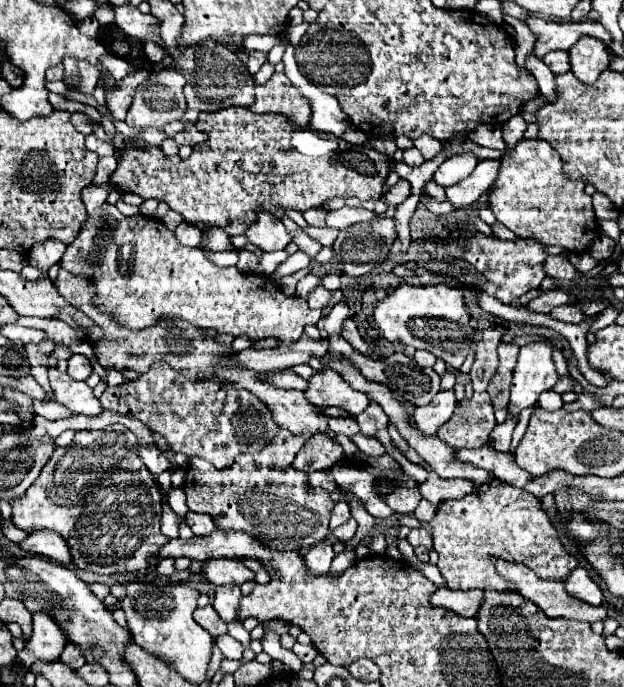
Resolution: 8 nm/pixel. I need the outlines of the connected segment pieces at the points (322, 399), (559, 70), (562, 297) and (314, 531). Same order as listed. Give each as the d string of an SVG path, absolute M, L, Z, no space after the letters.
M327 368L319 374L315 374L309 380L309 388L305 392L307 400L315 406L339 406L347 410L351 416L361 414L369 406L369 396L361 394L359 390L353 390L335 370Z
M555 50L555 52L545 54L543 62L549 66L549 70L551 70L553 74L565 74L565 72L571 70L571 66L569 66L569 56L567 56L565 50Z
M547 290L547 292L539 294L535 300L531 300L525 308L531 310L531 312L543 312L543 314L547 314L551 308L555 308L559 304L569 304L569 302L571 302L571 298L563 290L561 292L559 290Z
M281 428L277 438L261 452L239 456L237 462L225 470L217 470L201 458L191 458L183 484L189 510L211 514L219 530L247 532L275 550L305 552L317 546L329 536L329 514L335 502L327 490L309 492L307 476L291 468L293 452L299 452L299 446L303 446L307 438L309 434L293 436Z

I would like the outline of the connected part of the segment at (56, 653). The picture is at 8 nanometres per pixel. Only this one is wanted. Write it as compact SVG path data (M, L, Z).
M33 614L33 636L25 642L25 648L17 652L17 658L29 668L31 662L57 662L67 640L61 628L47 614Z

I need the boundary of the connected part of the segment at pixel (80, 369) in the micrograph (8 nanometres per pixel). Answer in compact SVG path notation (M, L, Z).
M83 354L71 356L67 364L69 364L69 366L67 366L67 374L69 374L73 380L85 380L85 378L91 374L91 370L93 370L91 364L89 364L89 360L87 360Z

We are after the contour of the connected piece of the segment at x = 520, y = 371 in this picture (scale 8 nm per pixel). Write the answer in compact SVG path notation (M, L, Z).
M545 342L523 346L513 370L509 414L519 416L525 408L535 408L539 394L555 386L561 376L551 360L551 346Z

